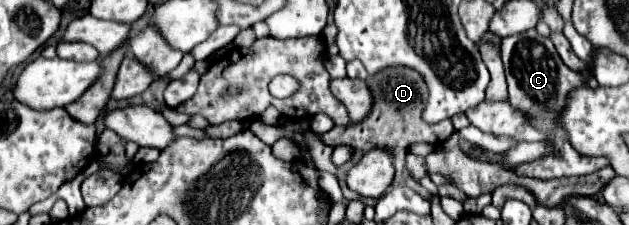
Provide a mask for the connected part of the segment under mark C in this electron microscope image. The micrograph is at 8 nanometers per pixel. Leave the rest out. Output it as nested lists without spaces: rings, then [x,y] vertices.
[[[534,28],[502,40],[502,62],[506,68],[510,104],[522,110],[536,126],[542,128],[550,126],[552,130],[552,126],[556,126],[552,122],[556,122],[560,110],[566,104],[566,94],[572,88],[586,84],[580,72],[574,72],[564,66],[552,40],[548,36],[538,34]]]

